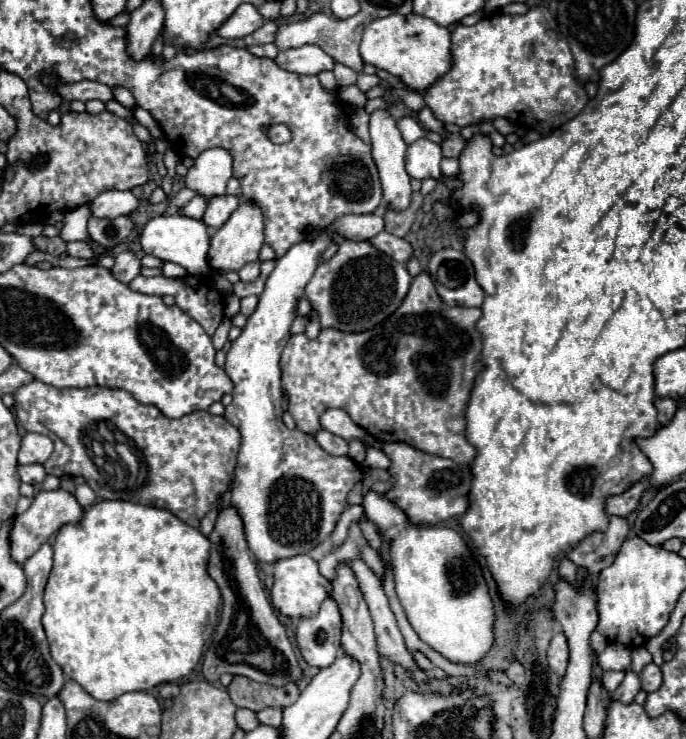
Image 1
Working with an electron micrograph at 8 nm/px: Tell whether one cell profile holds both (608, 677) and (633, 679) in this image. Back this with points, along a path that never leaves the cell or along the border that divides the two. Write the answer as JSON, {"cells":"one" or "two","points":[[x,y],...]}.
{"cells":"two","points":[[610,697],[623,681],[625,677],[624,671]]}

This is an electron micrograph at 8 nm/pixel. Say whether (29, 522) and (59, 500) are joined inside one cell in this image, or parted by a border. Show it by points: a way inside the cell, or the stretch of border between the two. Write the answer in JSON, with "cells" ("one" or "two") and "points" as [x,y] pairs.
{"cells":"one","points":[[43,501]]}

